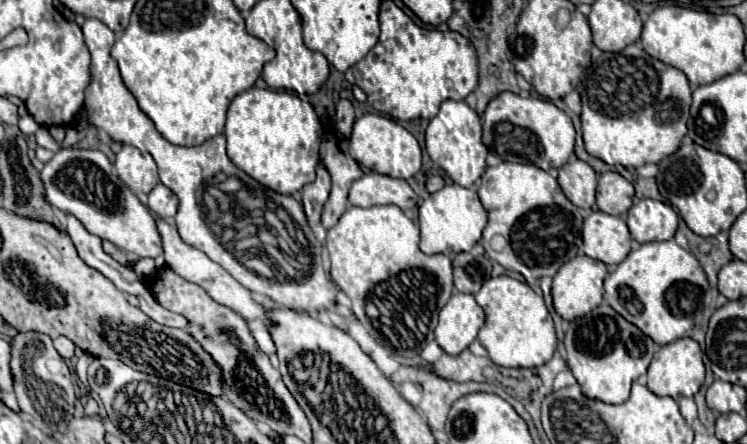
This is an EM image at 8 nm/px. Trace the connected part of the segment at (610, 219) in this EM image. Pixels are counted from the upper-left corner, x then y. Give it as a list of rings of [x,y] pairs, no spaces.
[[[594,211],[584,219],[582,241],[584,253],[606,265],[622,263],[632,245],[626,221],[604,211]]]

